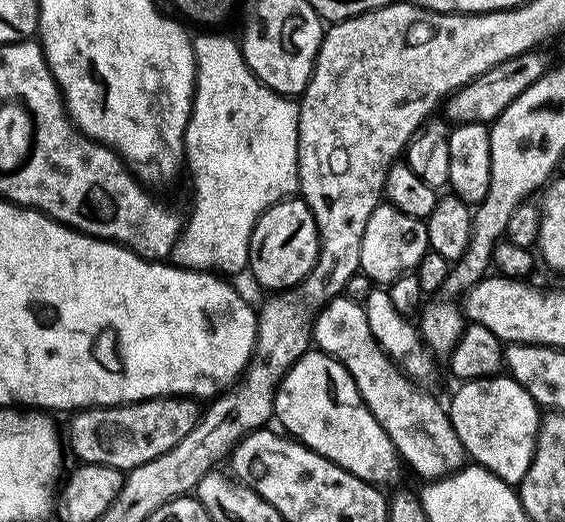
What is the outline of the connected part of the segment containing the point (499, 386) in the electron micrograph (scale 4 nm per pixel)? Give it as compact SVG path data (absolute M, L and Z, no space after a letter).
M509 374L468 380L457 386L458 393L451 398L450 404L448 400L448 411L456 438L460 438L467 457L477 467L499 476L505 484L521 484L524 474L528 474L538 441L540 405Z

